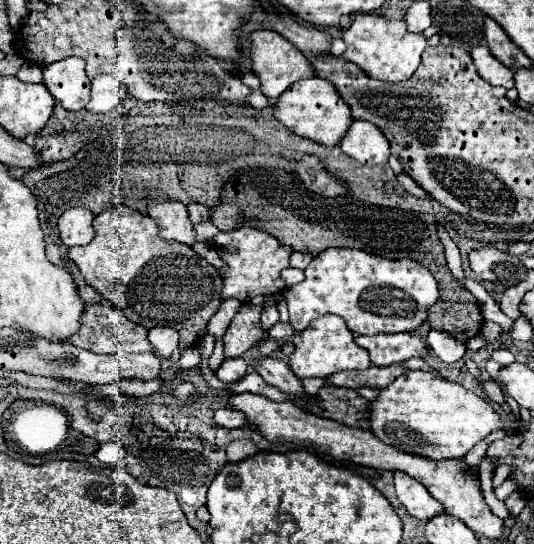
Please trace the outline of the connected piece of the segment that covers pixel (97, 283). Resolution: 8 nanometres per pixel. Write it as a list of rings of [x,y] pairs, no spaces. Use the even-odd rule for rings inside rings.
[[[115,206],[95,216],[95,238],[87,246],[73,246],[69,258],[81,270],[85,282],[119,308],[131,322],[145,326],[169,326],[181,334],[181,352],[199,344],[209,318],[219,310],[223,278],[205,258],[181,242],[157,236],[155,222],[133,208]]]

